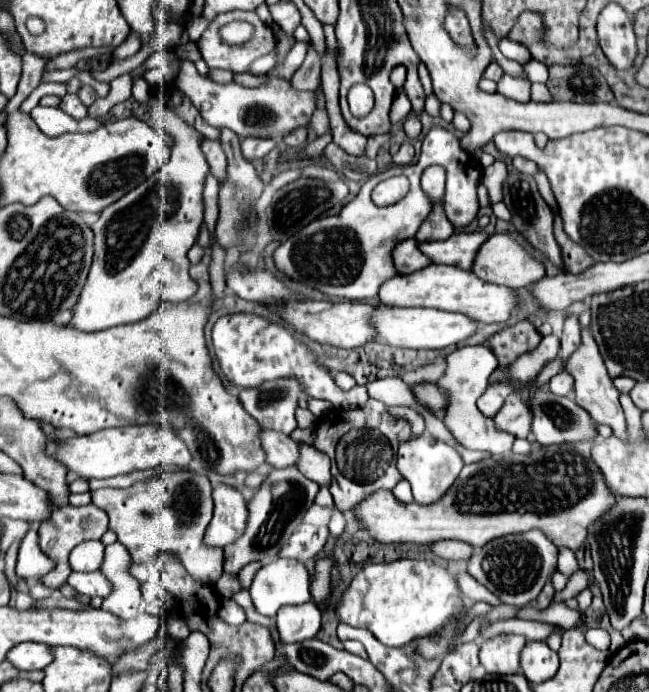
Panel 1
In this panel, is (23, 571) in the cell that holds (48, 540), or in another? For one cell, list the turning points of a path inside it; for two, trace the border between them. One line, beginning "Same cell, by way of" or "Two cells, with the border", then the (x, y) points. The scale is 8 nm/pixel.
Two cells, with the border (35, 527), (41, 550), (56, 562), (54, 571), (49, 572), (40, 580)

